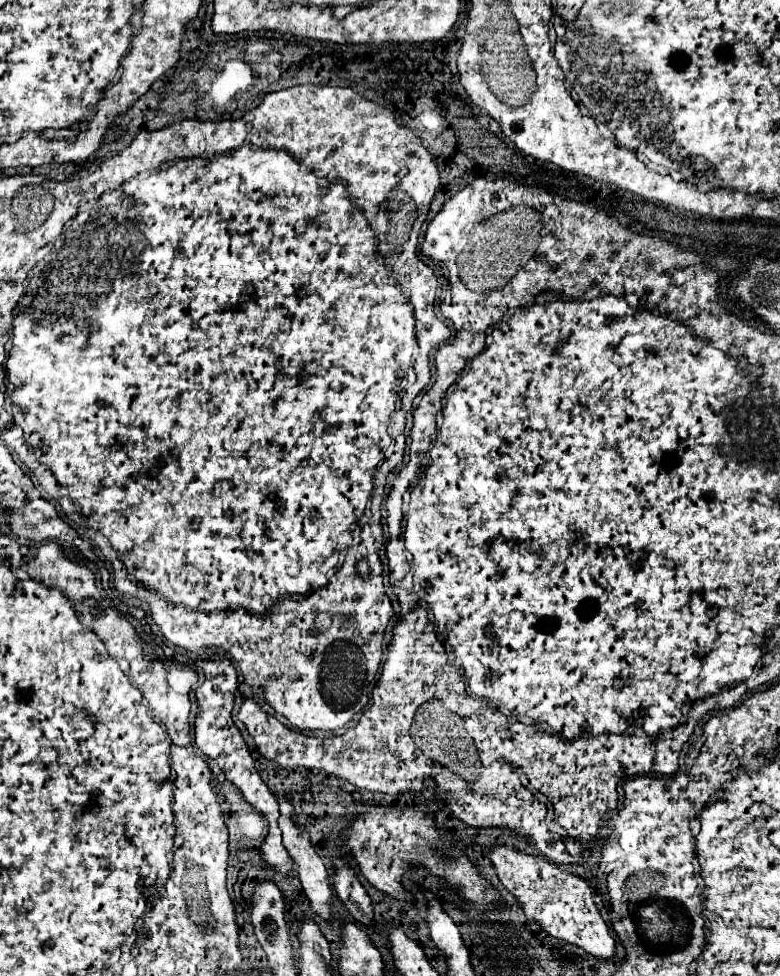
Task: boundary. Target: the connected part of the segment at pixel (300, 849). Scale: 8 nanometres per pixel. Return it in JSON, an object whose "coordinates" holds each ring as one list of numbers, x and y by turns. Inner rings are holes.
{"coordinates":[[279,796,279,806,281,806,281,816,279,816,279,828,283,832,283,846,287,848,289,856,293,858,295,862,295,870,299,872,299,880,303,884,303,890,307,894,307,898,311,900,311,908,323,916,325,920,331,918,331,898,333,898,333,886,331,886,331,878,327,874,327,868,323,864,323,860,317,856,311,840,309,840,309,832,297,822,297,814,295,814,295,808,293,804,285,798,285,796]]}

